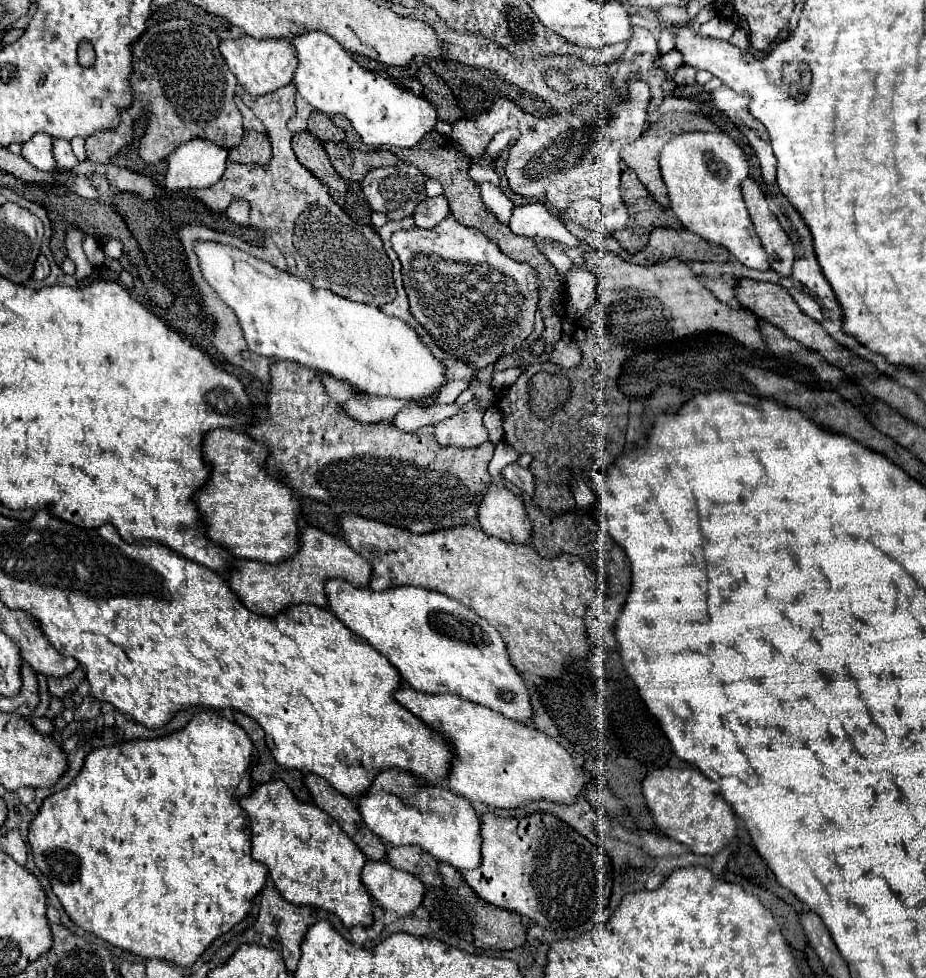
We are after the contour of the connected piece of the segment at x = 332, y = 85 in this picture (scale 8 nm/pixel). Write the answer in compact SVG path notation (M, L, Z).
M323 31L299 33L291 37L289 43L295 49L299 61L293 75L297 93L317 111L327 115L347 115L367 145L411 147L435 127L437 111L431 103L363 69L331 35Z

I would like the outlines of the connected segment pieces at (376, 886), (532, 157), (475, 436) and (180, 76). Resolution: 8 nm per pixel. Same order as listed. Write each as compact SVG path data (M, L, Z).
M365 861L361 881L373 901L399 917L411 915L421 905L425 887L407 871L391 867L387 861Z
M629 79L625 89L619 89L617 95L583 101L573 105L571 111L557 111L547 117L535 117L519 109L507 97L495 97L489 111L453 123L451 139L465 155L477 157L495 133L507 127L517 127L521 131L521 139L515 143L513 155L505 167L509 187L531 201L537 201L537 193L545 193L547 205L563 215L571 213L571 219L589 229L619 231L629 221L627 207L619 193L619 179L623 171L619 151L623 145L641 137L647 121L649 95L651 89L647 81Z
M461 411L445 421L433 425L433 437L439 445L477 447L487 441L487 429L483 425L481 411Z
M169 19L165 23L151 25L135 43L133 43L133 73L129 75L133 103L119 113L119 125L93 133L85 139L85 159L91 163L109 165L111 157L123 147L137 147L139 157L151 165L165 159L171 149L177 149L189 139L209 139L225 149L237 147L243 137L241 113L233 101L235 97L235 77L229 73L225 59L219 53L219 37L213 29L185 19Z

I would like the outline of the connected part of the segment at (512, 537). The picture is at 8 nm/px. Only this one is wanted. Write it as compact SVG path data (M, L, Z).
M491 483L477 511L481 529L503 541L529 543L531 525L525 515L523 501L505 487Z

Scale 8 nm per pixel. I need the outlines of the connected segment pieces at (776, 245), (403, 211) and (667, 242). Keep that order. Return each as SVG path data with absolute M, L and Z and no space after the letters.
M745 179L741 183L741 189L743 189L743 199L747 203L751 221L755 225L755 231L769 255L771 269L781 275L791 275L795 255L793 255L793 243L789 235L781 229L777 217L769 211L765 195L753 179Z
M403 163L403 167L369 169L369 173L361 181L361 185L363 185L363 195L369 201L373 211L387 213L389 219L403 219L403 217L409 217L413 213L413 209L417 207L417 203L421 203L427 197L425 195L425 181L427 181L425 175L417 167Z
M655 227L649 235L649 243L639 253L627 257L631 263L657 263L669 257L679 257L681 261L693 259L713 259L727 261L729 251L721 245L707 243L703 237L687 231L687 229L671 229L671 227Z

